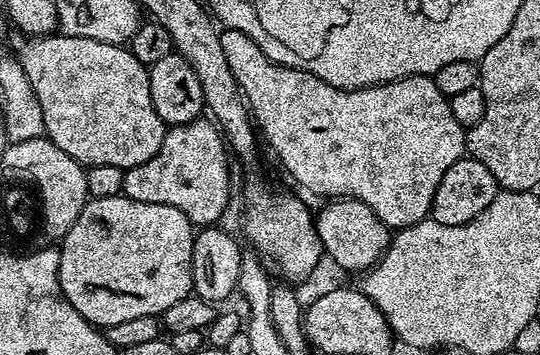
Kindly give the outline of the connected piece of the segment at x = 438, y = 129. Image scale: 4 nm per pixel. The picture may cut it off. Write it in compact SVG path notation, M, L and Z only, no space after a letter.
M222 29L220 36L223 57L227 60L227 64L231 64L231 72L239 84L241 97L245 99L248 105L250 115L260 137L264 140L264 143L266 140L270 148L273 149L273 154L281 161L282 168L303 189L310 190L313 194L322 194L322 199L325 200L339 198L359 200L363 204L367 204L367 208L371 208L371 212L375 212L375 216L379 216L379 220L383 220L383 224L390 228L416 226L417 223L430 217L433 201L435 200L435 188L439 188L439 180L443 180L447 168L451 168L451 164L455 164L460 160L467 150L466 127L461 126L459 120L455 120L455 115L452 114L449 107L449 100L443 96L443 92L439 92L439 88L435 88L432 77L420 74L410 78L400 78L394 82L384 82L381 86L368 86L358 90L340 90L323 80L319 80L313 74L308 74L306 70L299 70L296 66L281 66L278 62L271 61L267 56L263 56L259 44L255 44L255 40L251 40L251 36L247 36L243 32Z

